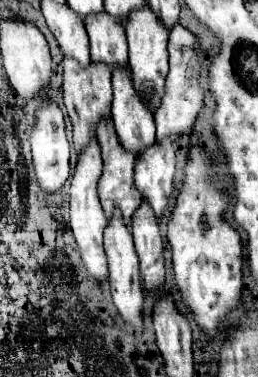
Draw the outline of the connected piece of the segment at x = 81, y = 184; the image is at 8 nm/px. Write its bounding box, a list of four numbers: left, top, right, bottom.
[71,133,109,281]

